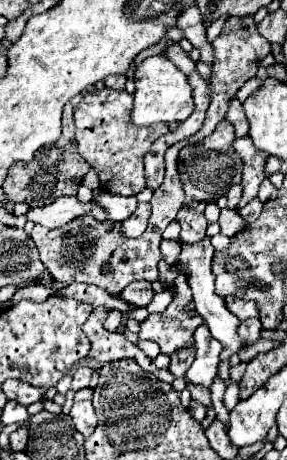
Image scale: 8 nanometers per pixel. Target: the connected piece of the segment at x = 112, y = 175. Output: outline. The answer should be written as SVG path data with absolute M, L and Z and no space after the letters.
M101 89L87 93L75 105L75 139L79 145L79 155L97 171L99 183L107 193L113 195L139 195L145 189L143 157L151 143L165 135L169 129L165 123L151 127L137 127L131 121L133 95L126 90Z

